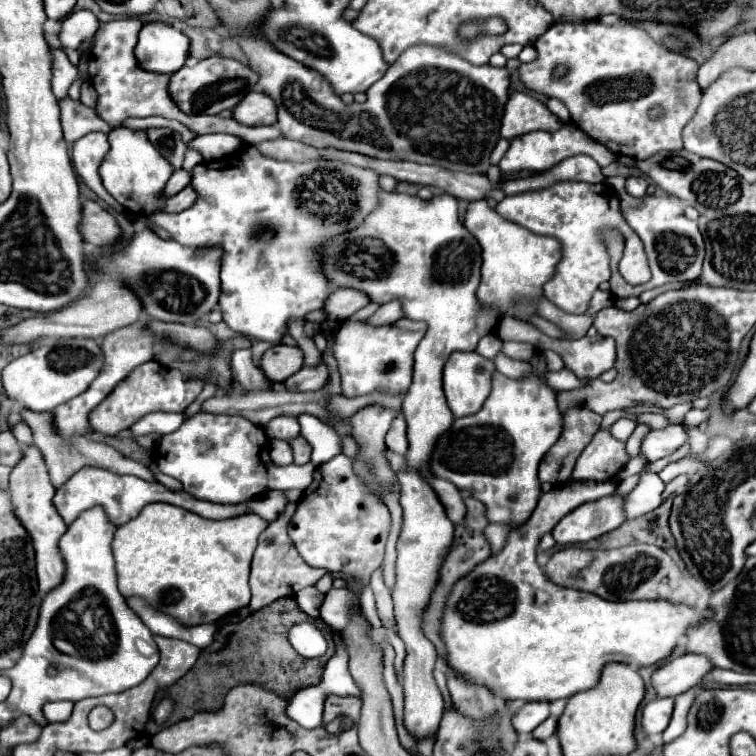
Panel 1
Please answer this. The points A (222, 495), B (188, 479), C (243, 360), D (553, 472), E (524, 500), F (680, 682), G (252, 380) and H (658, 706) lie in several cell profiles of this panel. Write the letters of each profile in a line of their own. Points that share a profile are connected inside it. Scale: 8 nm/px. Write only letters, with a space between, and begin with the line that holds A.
A B
C G
D
E
F
H

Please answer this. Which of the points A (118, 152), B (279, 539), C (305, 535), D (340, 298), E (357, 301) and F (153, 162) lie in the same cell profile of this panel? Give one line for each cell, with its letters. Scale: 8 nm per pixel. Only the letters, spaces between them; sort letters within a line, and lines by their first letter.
A F
B
C
D E

